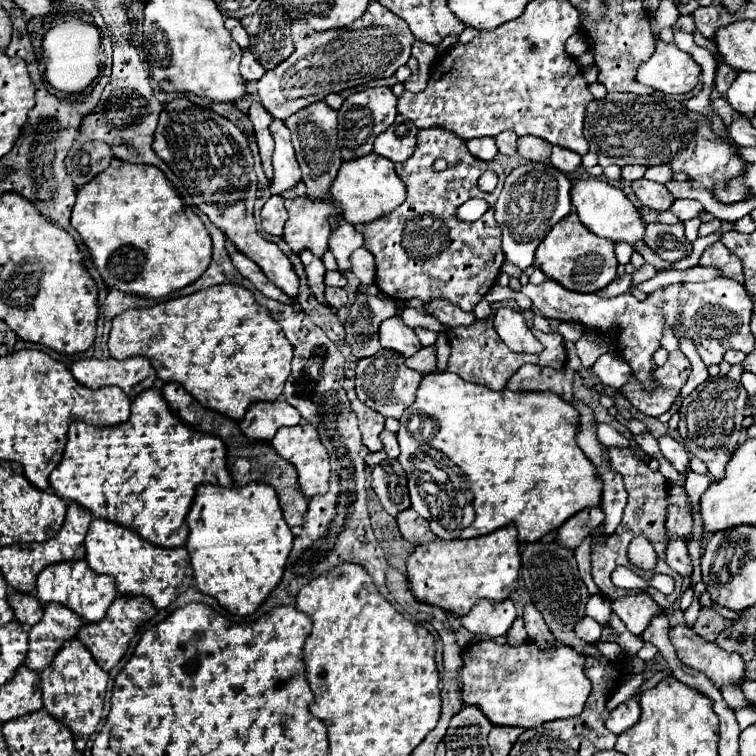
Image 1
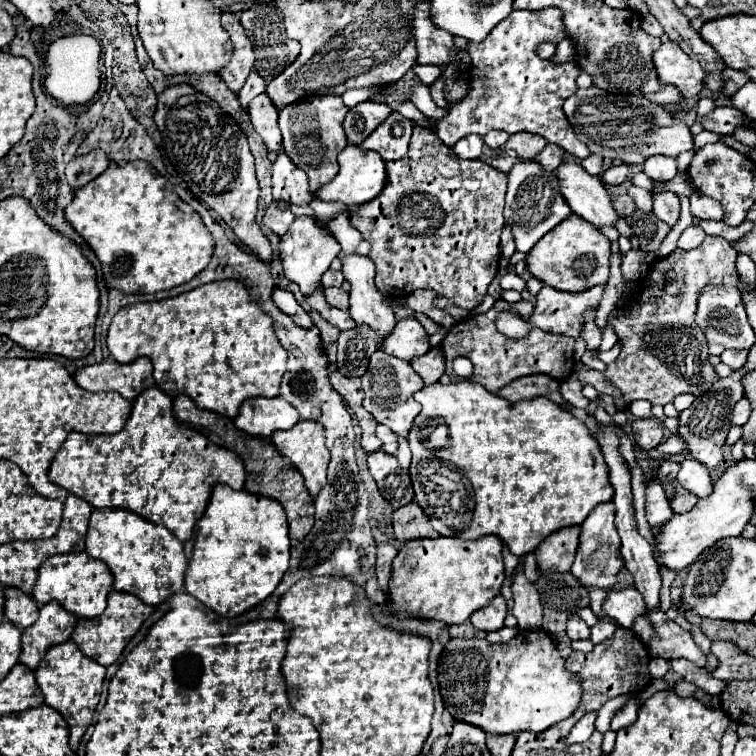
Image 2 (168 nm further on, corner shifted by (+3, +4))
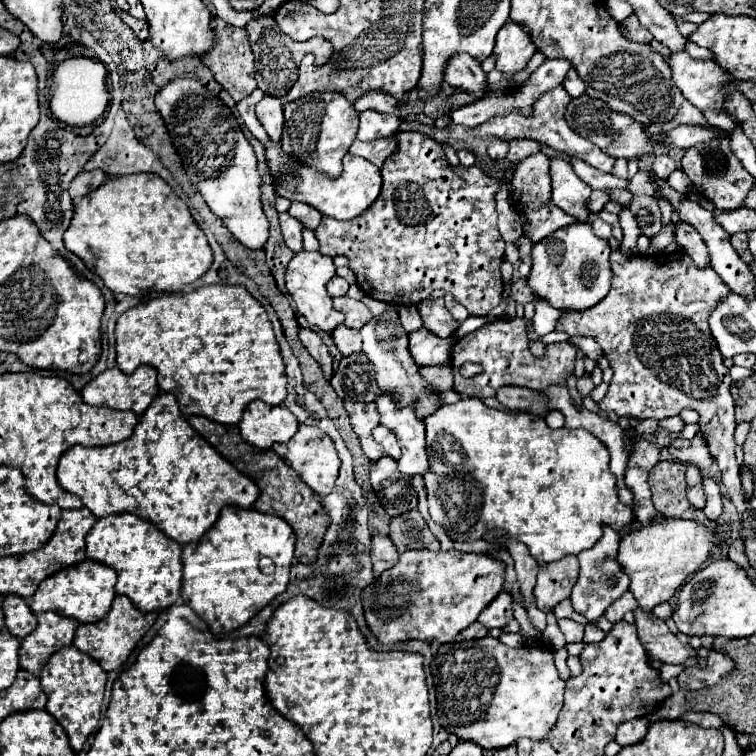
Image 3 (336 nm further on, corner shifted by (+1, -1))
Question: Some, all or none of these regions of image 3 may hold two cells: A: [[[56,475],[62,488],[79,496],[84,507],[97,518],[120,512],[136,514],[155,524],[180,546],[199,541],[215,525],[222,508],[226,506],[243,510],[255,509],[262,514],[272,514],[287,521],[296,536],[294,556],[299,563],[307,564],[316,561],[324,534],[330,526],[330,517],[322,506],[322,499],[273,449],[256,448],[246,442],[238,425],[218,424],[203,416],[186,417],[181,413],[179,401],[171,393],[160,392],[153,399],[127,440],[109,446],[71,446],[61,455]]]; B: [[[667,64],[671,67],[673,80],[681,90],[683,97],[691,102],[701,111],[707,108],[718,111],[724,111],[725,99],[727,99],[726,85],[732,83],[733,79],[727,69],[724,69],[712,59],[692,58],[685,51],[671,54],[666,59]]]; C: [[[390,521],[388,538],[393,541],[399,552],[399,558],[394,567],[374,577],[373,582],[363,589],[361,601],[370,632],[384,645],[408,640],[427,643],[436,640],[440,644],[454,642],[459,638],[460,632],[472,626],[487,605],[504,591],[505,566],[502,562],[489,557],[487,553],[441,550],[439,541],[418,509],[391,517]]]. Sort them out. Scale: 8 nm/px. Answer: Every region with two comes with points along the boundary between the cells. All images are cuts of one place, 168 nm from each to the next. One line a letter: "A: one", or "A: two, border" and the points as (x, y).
A: two, border (187, 417), (188, 423), (258, 488), (259, 495), (253, 502), (252, 508)
B: one
C: two, border (441, 550), (409, 549), (399, 555)

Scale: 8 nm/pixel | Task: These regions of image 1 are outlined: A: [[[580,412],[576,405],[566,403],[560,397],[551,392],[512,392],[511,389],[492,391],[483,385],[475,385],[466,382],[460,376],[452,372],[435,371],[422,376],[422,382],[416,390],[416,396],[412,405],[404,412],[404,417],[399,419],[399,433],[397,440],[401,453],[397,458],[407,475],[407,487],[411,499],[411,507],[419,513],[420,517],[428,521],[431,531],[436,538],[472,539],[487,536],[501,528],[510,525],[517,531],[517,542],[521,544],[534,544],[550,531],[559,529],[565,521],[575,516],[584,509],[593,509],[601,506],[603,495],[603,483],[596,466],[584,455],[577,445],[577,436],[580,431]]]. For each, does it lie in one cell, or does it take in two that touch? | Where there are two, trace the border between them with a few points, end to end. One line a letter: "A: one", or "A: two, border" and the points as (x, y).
A: one

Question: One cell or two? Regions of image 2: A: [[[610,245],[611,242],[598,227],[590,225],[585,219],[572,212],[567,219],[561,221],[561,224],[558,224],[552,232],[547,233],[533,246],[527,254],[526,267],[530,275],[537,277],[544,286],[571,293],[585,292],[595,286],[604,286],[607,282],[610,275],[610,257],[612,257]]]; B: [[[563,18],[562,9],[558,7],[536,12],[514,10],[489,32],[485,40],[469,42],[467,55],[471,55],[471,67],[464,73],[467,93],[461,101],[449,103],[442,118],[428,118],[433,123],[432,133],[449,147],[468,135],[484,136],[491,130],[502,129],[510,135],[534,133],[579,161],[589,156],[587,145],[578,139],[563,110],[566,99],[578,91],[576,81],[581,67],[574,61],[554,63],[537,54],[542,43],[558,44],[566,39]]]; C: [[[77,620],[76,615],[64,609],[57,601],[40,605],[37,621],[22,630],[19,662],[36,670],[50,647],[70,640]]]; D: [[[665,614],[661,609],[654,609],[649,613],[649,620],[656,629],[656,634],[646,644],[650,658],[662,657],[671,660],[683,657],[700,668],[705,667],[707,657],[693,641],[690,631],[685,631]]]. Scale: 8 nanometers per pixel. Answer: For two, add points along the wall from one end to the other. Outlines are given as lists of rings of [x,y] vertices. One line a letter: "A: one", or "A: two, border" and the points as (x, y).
A: one
B: one
C: one
D: one

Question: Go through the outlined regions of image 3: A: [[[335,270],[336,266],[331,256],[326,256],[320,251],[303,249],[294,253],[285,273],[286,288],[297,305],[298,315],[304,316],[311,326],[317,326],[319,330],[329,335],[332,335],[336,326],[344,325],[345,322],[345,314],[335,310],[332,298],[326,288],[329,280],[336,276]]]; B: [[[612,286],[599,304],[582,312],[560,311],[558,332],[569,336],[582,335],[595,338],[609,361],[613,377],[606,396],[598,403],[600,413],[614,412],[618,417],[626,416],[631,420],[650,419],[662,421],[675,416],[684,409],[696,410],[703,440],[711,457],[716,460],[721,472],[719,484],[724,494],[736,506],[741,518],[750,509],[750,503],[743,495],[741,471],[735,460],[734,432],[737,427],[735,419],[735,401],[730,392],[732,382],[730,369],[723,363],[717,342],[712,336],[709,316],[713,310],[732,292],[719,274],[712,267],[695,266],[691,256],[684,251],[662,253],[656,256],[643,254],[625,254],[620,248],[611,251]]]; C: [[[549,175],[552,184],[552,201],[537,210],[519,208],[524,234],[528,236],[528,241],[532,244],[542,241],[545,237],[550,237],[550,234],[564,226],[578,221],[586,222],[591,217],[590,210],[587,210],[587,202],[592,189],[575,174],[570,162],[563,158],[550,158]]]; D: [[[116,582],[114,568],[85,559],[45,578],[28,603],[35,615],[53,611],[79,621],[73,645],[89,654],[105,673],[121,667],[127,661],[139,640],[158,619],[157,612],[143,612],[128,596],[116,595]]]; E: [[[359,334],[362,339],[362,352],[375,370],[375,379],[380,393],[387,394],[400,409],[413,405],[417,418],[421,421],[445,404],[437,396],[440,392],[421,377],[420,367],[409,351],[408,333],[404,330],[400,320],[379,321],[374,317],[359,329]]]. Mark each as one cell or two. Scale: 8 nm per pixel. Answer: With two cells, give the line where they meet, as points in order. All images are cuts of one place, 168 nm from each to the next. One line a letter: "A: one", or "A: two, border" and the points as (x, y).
A: one
B: one
C: two, border (552, 200), (560, 209), (578, 220)
D: two, border (115, 594), (104, 617), (94, 622), (79, 623)
E: one

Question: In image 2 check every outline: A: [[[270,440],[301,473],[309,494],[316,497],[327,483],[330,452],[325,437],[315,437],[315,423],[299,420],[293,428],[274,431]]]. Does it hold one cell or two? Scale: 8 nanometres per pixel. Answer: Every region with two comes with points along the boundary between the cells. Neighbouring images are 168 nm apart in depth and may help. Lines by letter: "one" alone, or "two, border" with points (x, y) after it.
A: one

